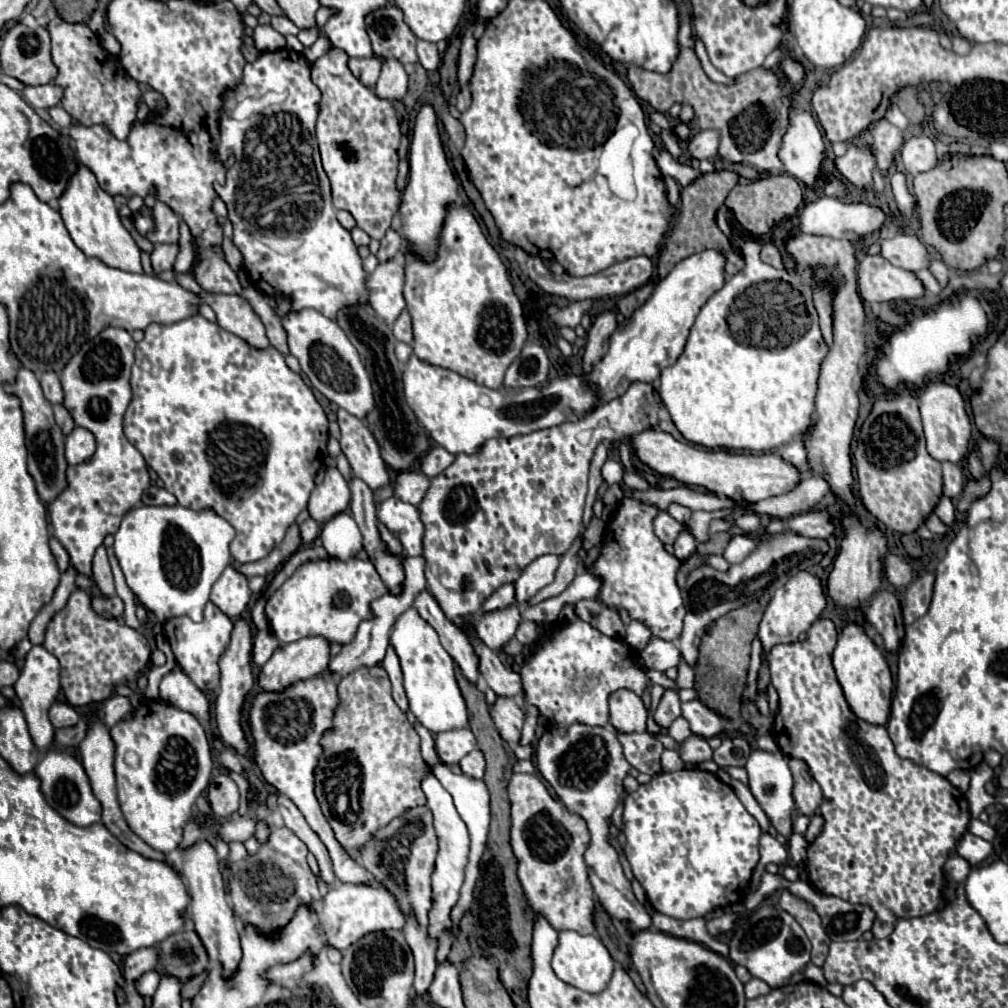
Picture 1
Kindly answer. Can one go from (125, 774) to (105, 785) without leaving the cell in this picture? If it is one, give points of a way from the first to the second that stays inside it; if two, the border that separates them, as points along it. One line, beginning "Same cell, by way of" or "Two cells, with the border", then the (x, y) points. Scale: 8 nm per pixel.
Two cells, with the border (111, 729), (112, 738), (116, 742), (114, 768), (117, 797), (122, 814), (130, 830), (138, 838), (144, 840), (148, 846), (154, 848), (154, 850)

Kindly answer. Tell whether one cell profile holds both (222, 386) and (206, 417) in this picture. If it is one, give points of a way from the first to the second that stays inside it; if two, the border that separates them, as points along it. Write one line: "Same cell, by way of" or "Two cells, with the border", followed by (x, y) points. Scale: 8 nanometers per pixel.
Same cell, by way of (204, 383), (194, 392)

